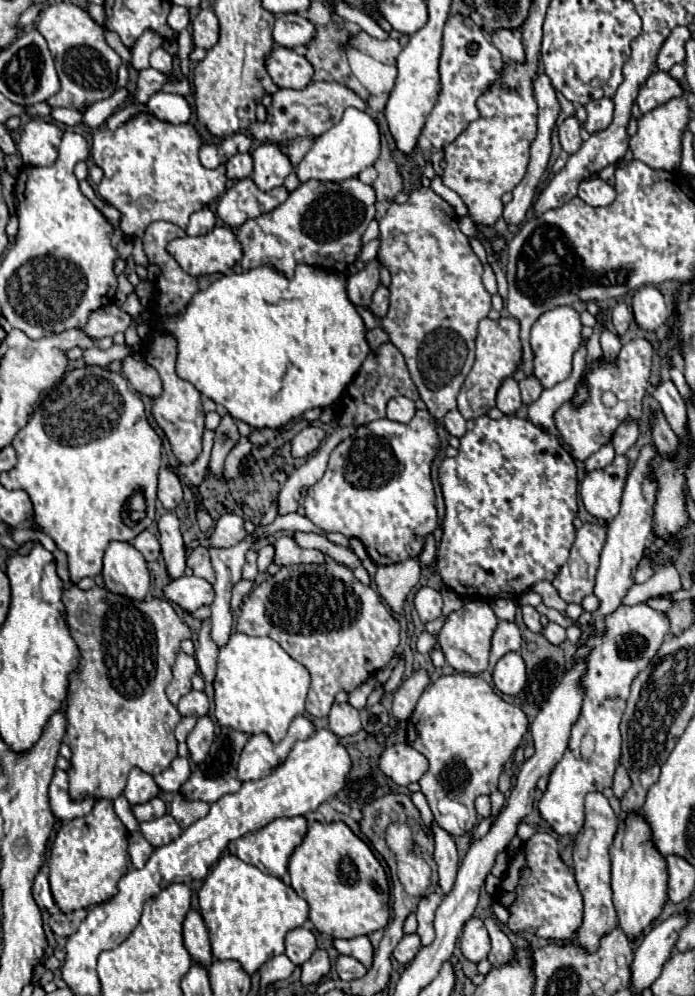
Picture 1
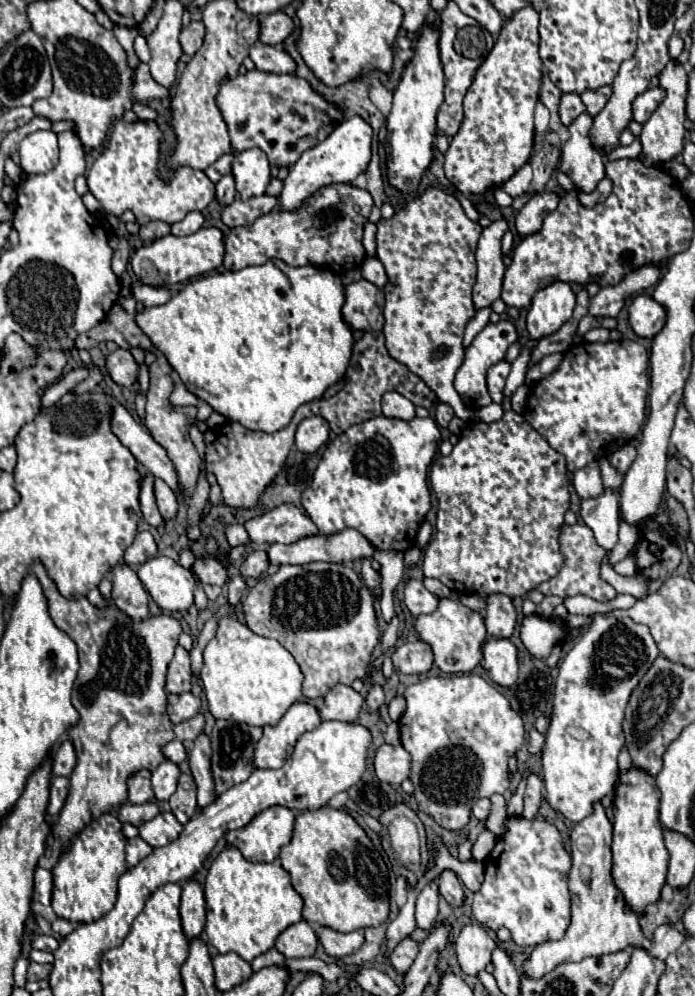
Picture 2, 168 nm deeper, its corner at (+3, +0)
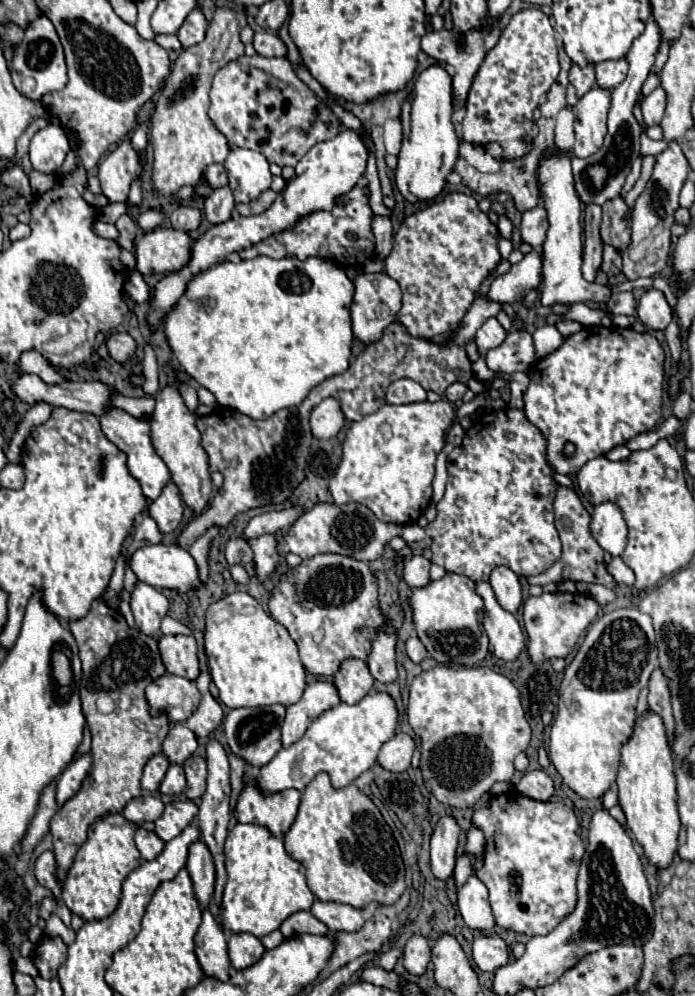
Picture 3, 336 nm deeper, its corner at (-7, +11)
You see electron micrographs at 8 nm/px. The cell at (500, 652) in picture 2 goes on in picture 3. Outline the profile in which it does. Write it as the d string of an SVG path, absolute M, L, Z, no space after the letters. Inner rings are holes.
M476 583L478 595L484 599L484 631L490 639L492 651L498 659L514 661L524 649L524 633L514 613L500 607L488 583Z

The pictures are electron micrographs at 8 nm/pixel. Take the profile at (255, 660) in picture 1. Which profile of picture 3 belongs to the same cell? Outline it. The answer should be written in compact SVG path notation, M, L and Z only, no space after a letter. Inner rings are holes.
M236 591L218 601L214 601L206 609L206 629L204 629L204 649L208 657L208 667L212 681L220 689L220 699L226 707L258 707L258 705L292 705L296 703L306 687L306 669L300 663L298 647L290 639L286 627L276 623L262 605L250 597L248 593Z

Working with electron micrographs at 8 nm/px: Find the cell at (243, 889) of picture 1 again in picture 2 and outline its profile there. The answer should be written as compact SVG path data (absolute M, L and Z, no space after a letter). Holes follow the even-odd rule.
M224 848L212 862L206 882L206 940L220 952L234 952L246 962L268 952L276 938L292 924L302 920L302 898L292 888L288 872L272 864L254 864L244 860L236 848Z

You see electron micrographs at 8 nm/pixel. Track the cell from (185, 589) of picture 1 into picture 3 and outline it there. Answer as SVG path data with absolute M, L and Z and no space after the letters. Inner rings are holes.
M146 545L134 551L130 567L138 581L156 589L190 591L200 585L192 555L178 545Z

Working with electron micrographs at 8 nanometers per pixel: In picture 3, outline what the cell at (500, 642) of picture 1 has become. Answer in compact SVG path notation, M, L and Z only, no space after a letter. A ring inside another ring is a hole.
M496 567L490 575L490 585L496 593L498 603L508 609L510 613L516 613L520 603L522 603L522 589L520 589L520 581L518 575L510 569L510 567Z

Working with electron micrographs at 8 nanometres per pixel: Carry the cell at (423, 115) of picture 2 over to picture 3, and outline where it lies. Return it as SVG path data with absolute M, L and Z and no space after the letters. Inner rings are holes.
M432 65L426 71L422 71L416 79L414 91L412 91L412 127L410 137L398 155L398 167L396 167L396 187L402 193L402 197L410 203L418 201L430 201L438 197L446 185L446 177L454 169L458 161L458 143L460 137L456 135L456 129L452 125L452 81L446 69L440 65Z

